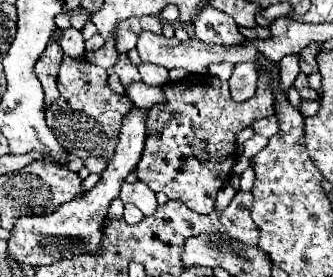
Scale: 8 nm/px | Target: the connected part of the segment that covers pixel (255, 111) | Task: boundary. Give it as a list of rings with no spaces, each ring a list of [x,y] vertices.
[[[190,74],[182,82],[168,84],[168,102],[152,106],[154,113],[148,113],[146,119],[144,152],[140,162],[136,164],[138,180],[146,182],[154,192],[164,192],[170,200],[184,202],[190,210],[196,210],[198,214],[210,214],[214,210],[216,194],[222,186],[228,184],[232,166],[236,162],[236,134],[252,126],[254,120],[274,114],[274,98],[270,96],[270,90],[268,86],[264,86],[264,82],[268,82],[268,78],[260,78],[254,98],[246,102],[234,102],[228,92],[228,82],[222,82],[220,78],[212,78],[208,74]]]

